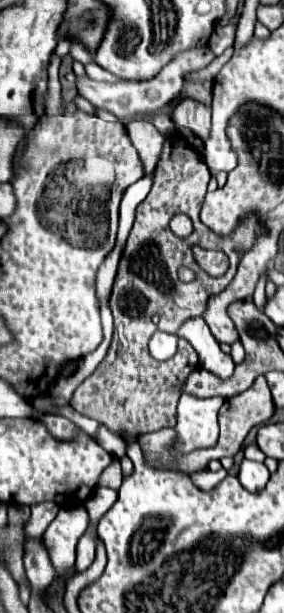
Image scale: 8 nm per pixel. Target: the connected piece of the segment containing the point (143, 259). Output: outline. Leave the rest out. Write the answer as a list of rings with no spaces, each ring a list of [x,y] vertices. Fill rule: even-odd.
[[[168,136],[160,154],[160,162],[156,164],[154,170],[154,178],[152,178],[152,188],[148,192],[148,196],[144,198],[144,202],[138,204],[136,208],[136,220],[134,226],[130,230],[128,236],[128,246],[122,252],[120,264],[118,264],[118,274],[116,274],[116,282],[112,288],[112,296],[110,296],[110,306],[114,312],[114,338],[108,349],[106,358],[100,362],[100,366],[96,368],[96,372],[92,376],[88,376],[74,392],[70,406],[88,416],[98,420],[100,424],[104,424],[110,432],[120,434],[120,436],[142,436],[146,432],[156,432],[162,428],[172,428],[176,424],[176,404],[182,392],[182,386],[188,378],[188,374],[196,368],[196,352],[192,346],[188,346],[186,340],[178,340],[178,352],[168,360],[168,362],[158,362],[150,356],[148,352],[148,340],[152,338],[152,334],[156,330],[168,332],[168,334],[176,334],[178,328],[194,316],[202,316],[206,310],[206,302],[212,294],[220,294],[230,280],[236,274],[236,258],[230,258],[230,266],[226,270],[224,276],[220,278],[212,278],[208,276],[204,270],[198,268],[198,264],[192,258],[192,246],[198,244],[200,248],[206,250],[220,250],[228,256],[232,256],[240,246],[252,246],[256,240],[256,234],[260,234],[260,224],[256,222],[254,216],[248,216],[242,226],[228,238],[220,238],[216,236],[210,228],[206,228],[198,214],[204,202],[204,194],[206,194],[206,186],[210,180],[210,172],[208,166],[204,164],[204,158],[200,152],[194,152],[194,148],[182,138],[182,136]],[[174,214],[186,214],[190,216],[190,220],[194,222],[194,232],[188,238],[178,238],[172,234],[170,230],[170,218]],[[180,266],[188,266],[190,270],[194,270],[196,278],[188,284],[182,284],[176,276]],[[152,314],[160,314],[160,324],[152,324]]]

